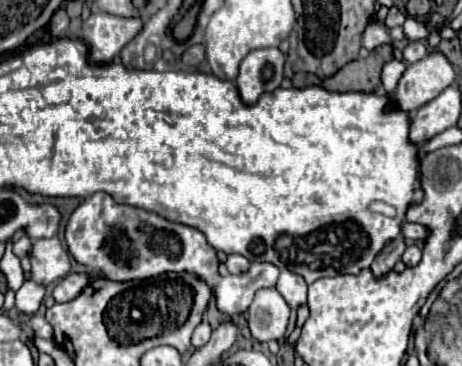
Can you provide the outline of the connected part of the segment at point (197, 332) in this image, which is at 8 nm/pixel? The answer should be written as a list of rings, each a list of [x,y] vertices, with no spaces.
[[[202,321],[196,329],[194,329],[194,335],[192,335],[192,345],[196,347],[196,349],[200,349],[208,339],[210,339],[210,333],[212,333],[212,329],[210,329],[210,325],[208,325],[208,321]]]

